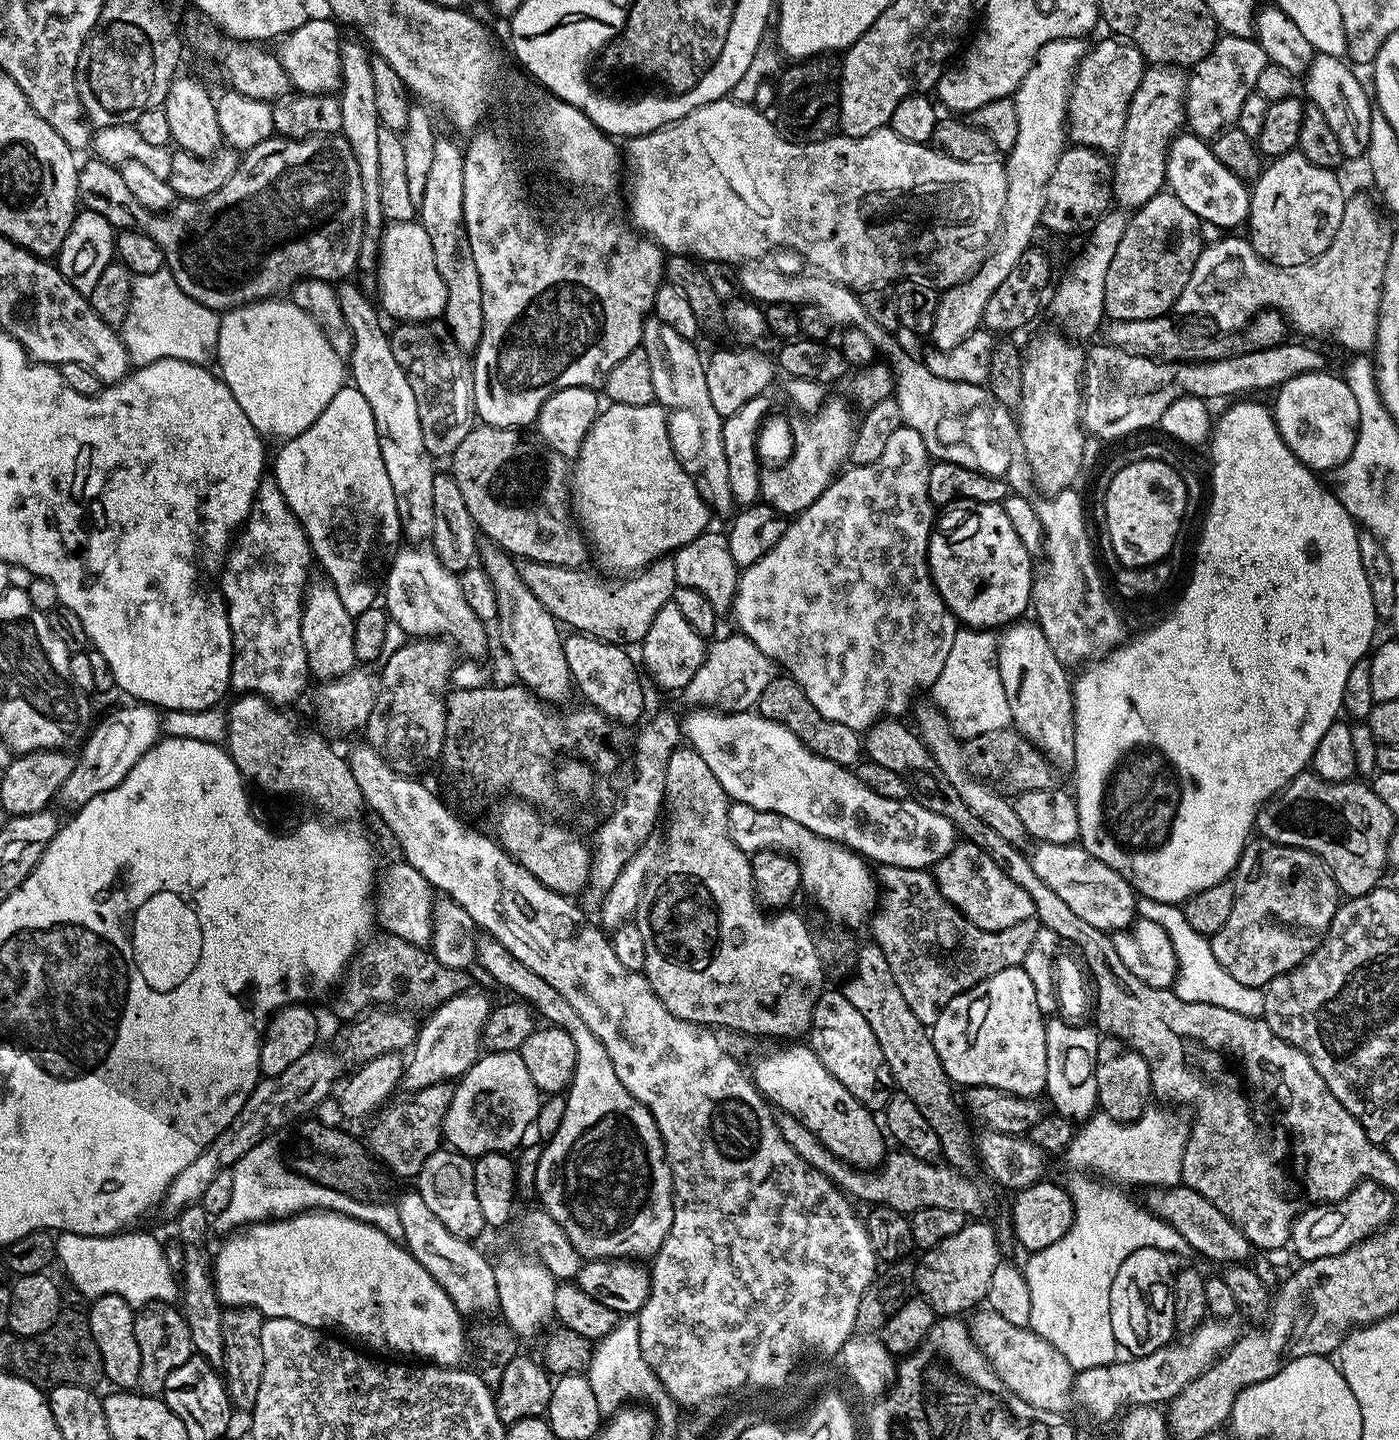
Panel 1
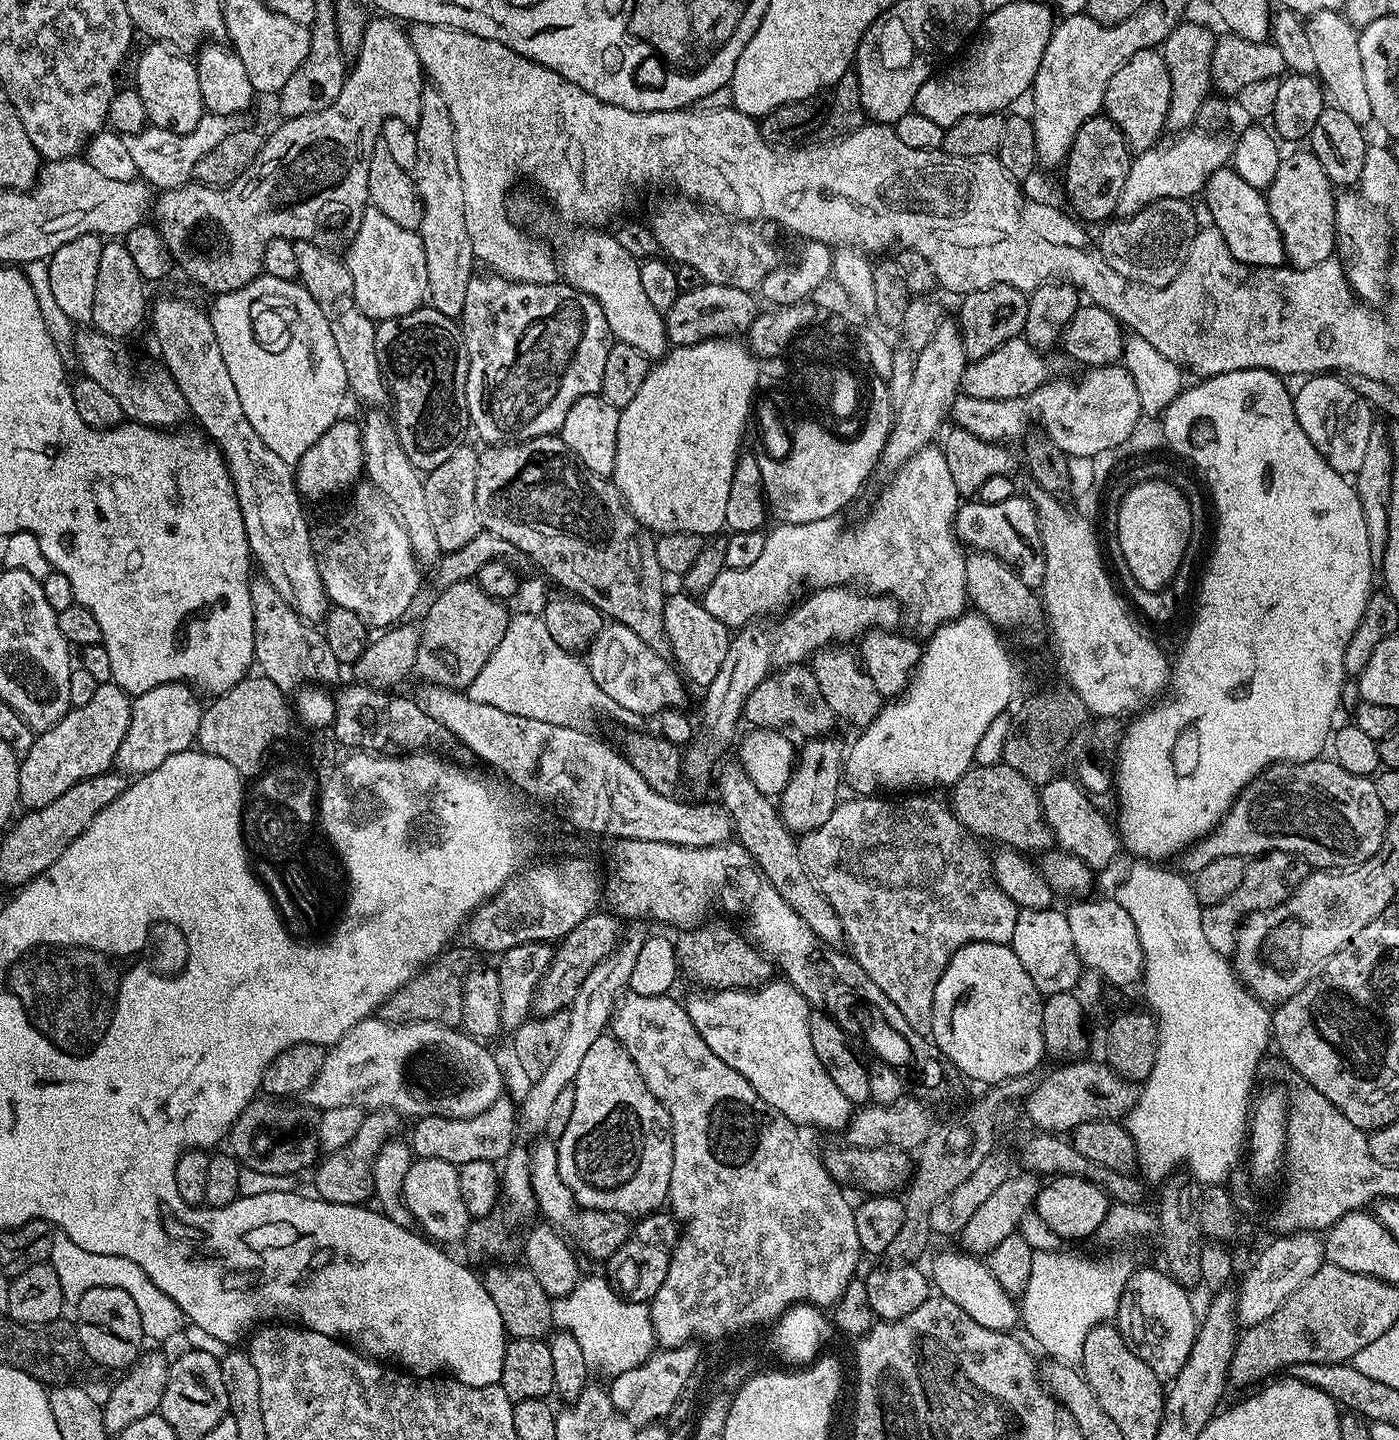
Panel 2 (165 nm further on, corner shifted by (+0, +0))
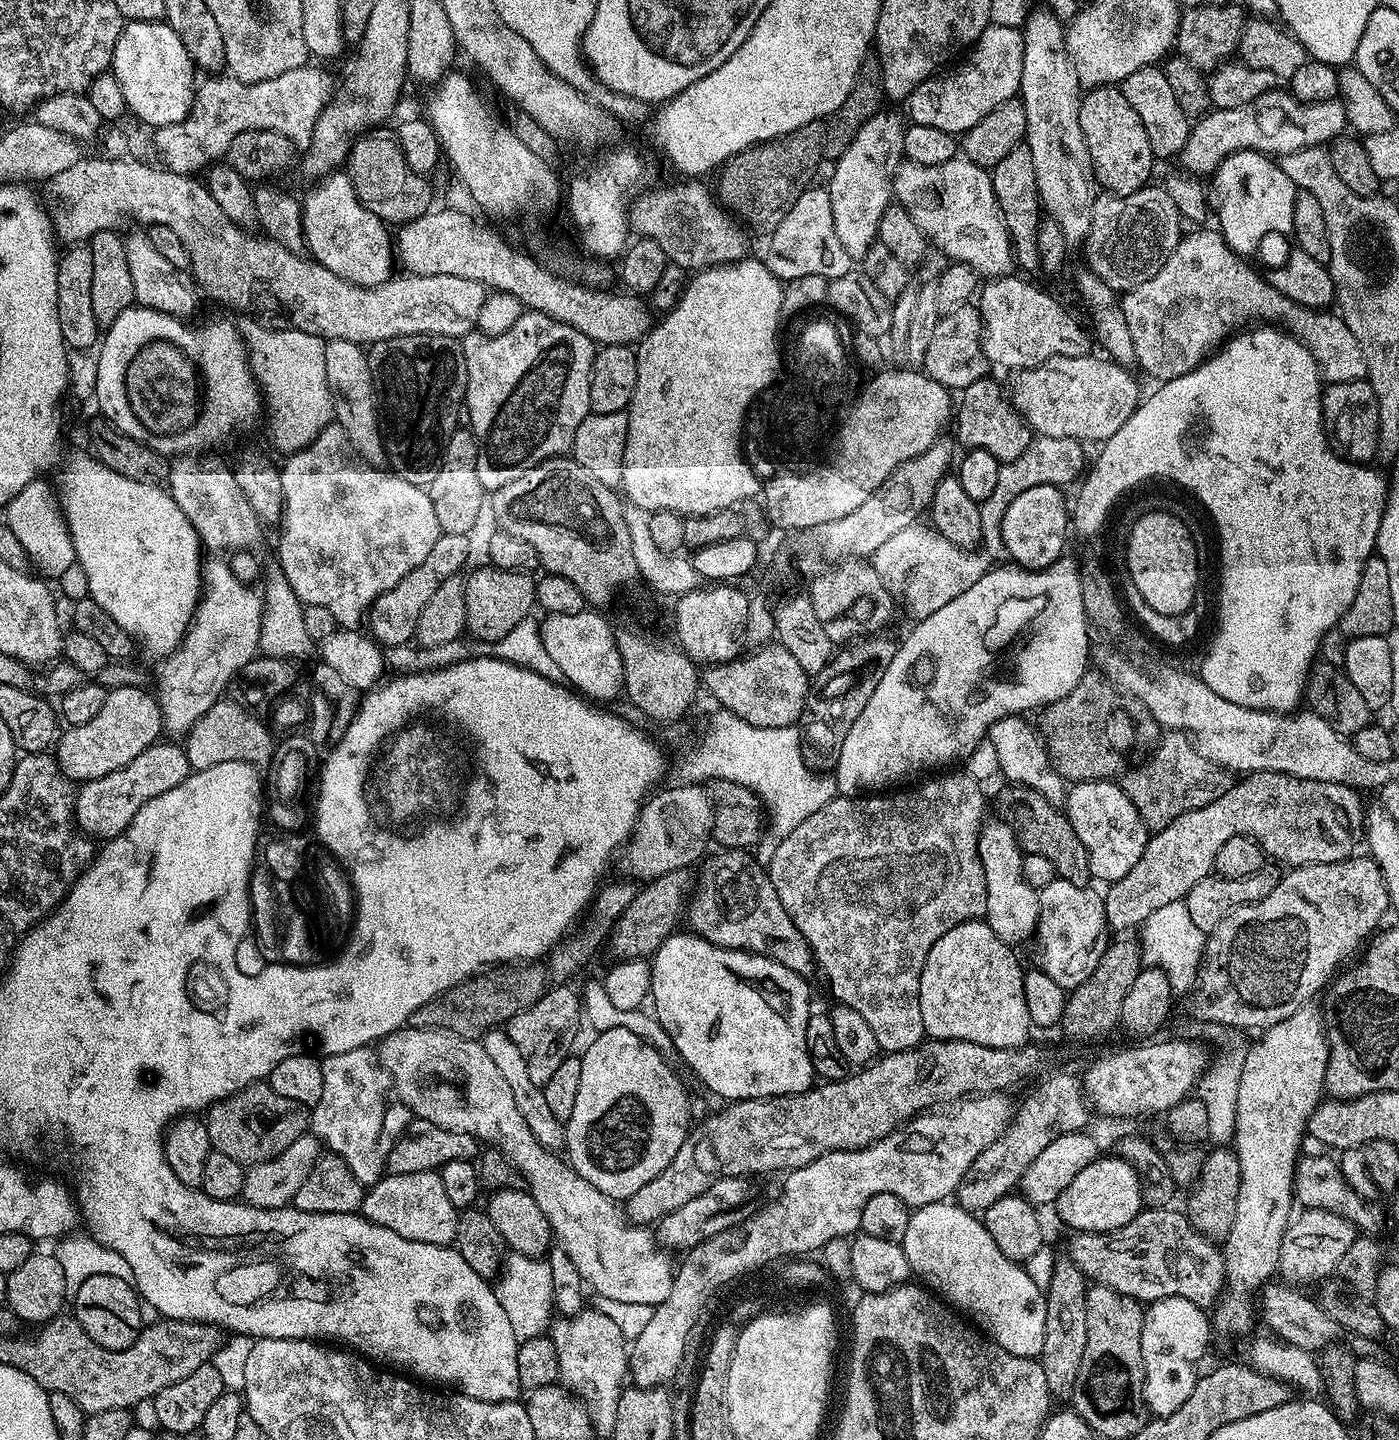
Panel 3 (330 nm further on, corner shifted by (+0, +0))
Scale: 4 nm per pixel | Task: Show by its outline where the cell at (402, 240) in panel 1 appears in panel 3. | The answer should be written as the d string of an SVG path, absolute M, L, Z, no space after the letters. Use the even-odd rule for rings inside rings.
M337 170L330 176L323 177L308 192L308 197L303 197L302 226L304 227L304 243L306 252L311 259L317 260L326 270L334 270L338 278L342 278L351 284L357 284L363 288L373 288L391 280L394 275L394 236L389 225L379 220L358 198L358 194L352 185L352 179L343 171Z

